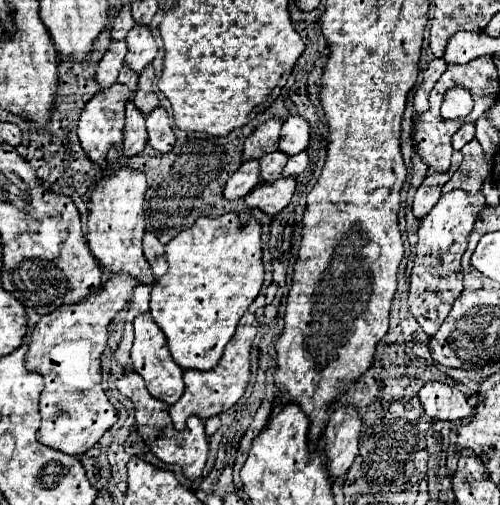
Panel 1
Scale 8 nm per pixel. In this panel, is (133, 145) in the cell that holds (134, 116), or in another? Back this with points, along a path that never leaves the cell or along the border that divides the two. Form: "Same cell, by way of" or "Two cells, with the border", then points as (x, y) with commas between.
Same cell, by way of (140, 138)

